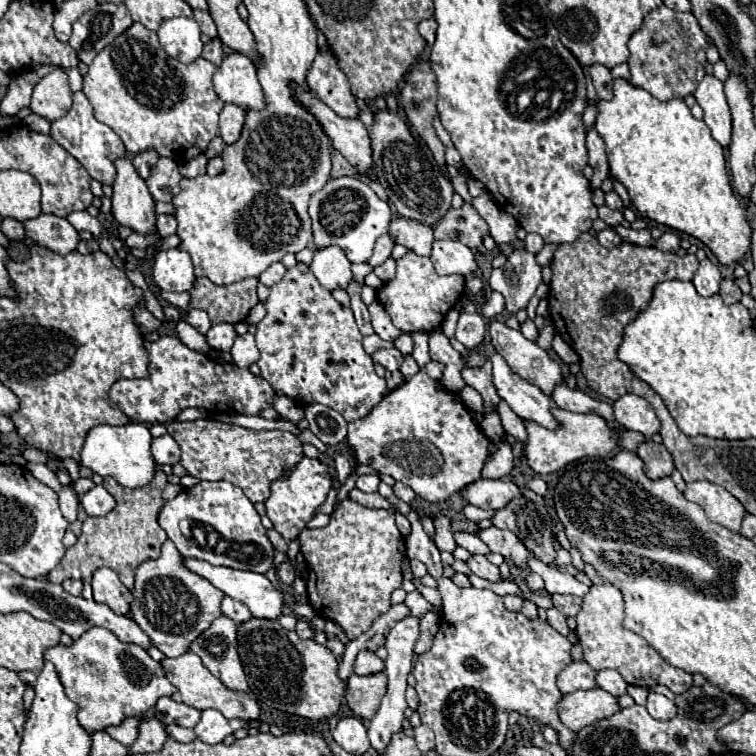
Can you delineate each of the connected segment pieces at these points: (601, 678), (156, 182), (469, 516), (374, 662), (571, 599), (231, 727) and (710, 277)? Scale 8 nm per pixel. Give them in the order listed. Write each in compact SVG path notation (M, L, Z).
M617 670L597 672L597 686L611 692L613 696L621 696L627 692L627 682L621 678L621 674Z
M161 158L153 168L151 176L147 178L149 192L155 200L159 202L171 202L173 196L179 194L179 168L175 160L171 158Z
M465 506L461 510L461 516L467 520L467 522L479 522L483 518L491 518L495 512L493 510L481 510L481 508L475 508L475 506Z
M371 650L359 652L357 658L355 658L355 664L353 664L355 674L363 674L363 676L367 676L367 674L377 674L377 672L381 672L383 668L385 668L385 666L383 666L383 660L377 658L375 652L371 652Z
M553 594L551 600L553 600L553 606L555 606L561 614L565 614L565 616L577 616L579 610L581 610L581 604L583 604L583 600L581 600L579 596Z
M203 710L201 720L195 726L195 734L205 744L219 744L227 736L233 735L238 729L247 728L248 723L248 720L229 720L217 710Z
M703 260L699 264L699 270L695 272L695 278L693 278L693 284L695 284L695 290L701 294L701 296L713 296L717 294L719 290L719 282L721 282L721 272L719 268L711 262L711 260Z

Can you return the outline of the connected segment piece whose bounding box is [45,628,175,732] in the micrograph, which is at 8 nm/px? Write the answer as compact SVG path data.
M91 628L71 646L57 644L55 648L49 648L45 652L45 660L51 660L55 664L55 670L59 672L59 678L65 686L67 696L79 704L79 724L87 732L97 732L97 730L103 730L105 726L121 724L121 720L125 720L127 716L143 716L149 708L155 706L155 702L161 696L173 696L173 692L175 692L175 686L167 680L163 666L159 662L155 662L147 654L147 650L143 650L137 644L121 642L107 628Z

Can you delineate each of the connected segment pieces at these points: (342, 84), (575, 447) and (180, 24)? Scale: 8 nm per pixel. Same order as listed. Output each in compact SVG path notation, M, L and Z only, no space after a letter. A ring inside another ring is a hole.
M329 48L319 50L319 56L307 74L307 84L311 92L341 118L359 118L359 108L349 90L347 76L339 70Z
M557 406L551 408L555 412L555 418L563 424L563 428L551 432L535 422L525 422L529 442L525 448L525 458L527 464L537 472L537 474L551 474L561 470L565 464L571 464L579 458L603 458L609 456L617 446L619 446L619 436L613 426L599 414L573 414L567 410L561 410Z
M169 18L159 26L157 34L163 50L171 58L191 64L201 56L201 30L193 18Z

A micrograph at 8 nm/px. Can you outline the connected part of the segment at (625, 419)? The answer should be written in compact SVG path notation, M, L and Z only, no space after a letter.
M635 394L621 396L613 404L613 414L619 426L633 432L641 432L645 438L651 438L661 428L651 404Z

